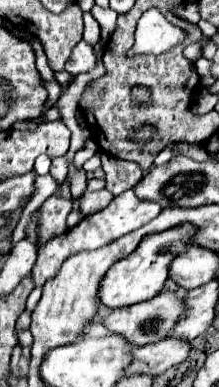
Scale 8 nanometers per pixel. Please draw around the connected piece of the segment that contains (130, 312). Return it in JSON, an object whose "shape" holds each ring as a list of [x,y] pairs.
{"shape":[[[161,292],[143,304],[127,306],[123,310],[113,310],[107,318],[101,320],[101,326],[105,326],[109,334],[123,336],[131,346],[145,346],[167,338],[171,326],[179,320],[179,314],[183,314],[183,300],[175,292]]]}

